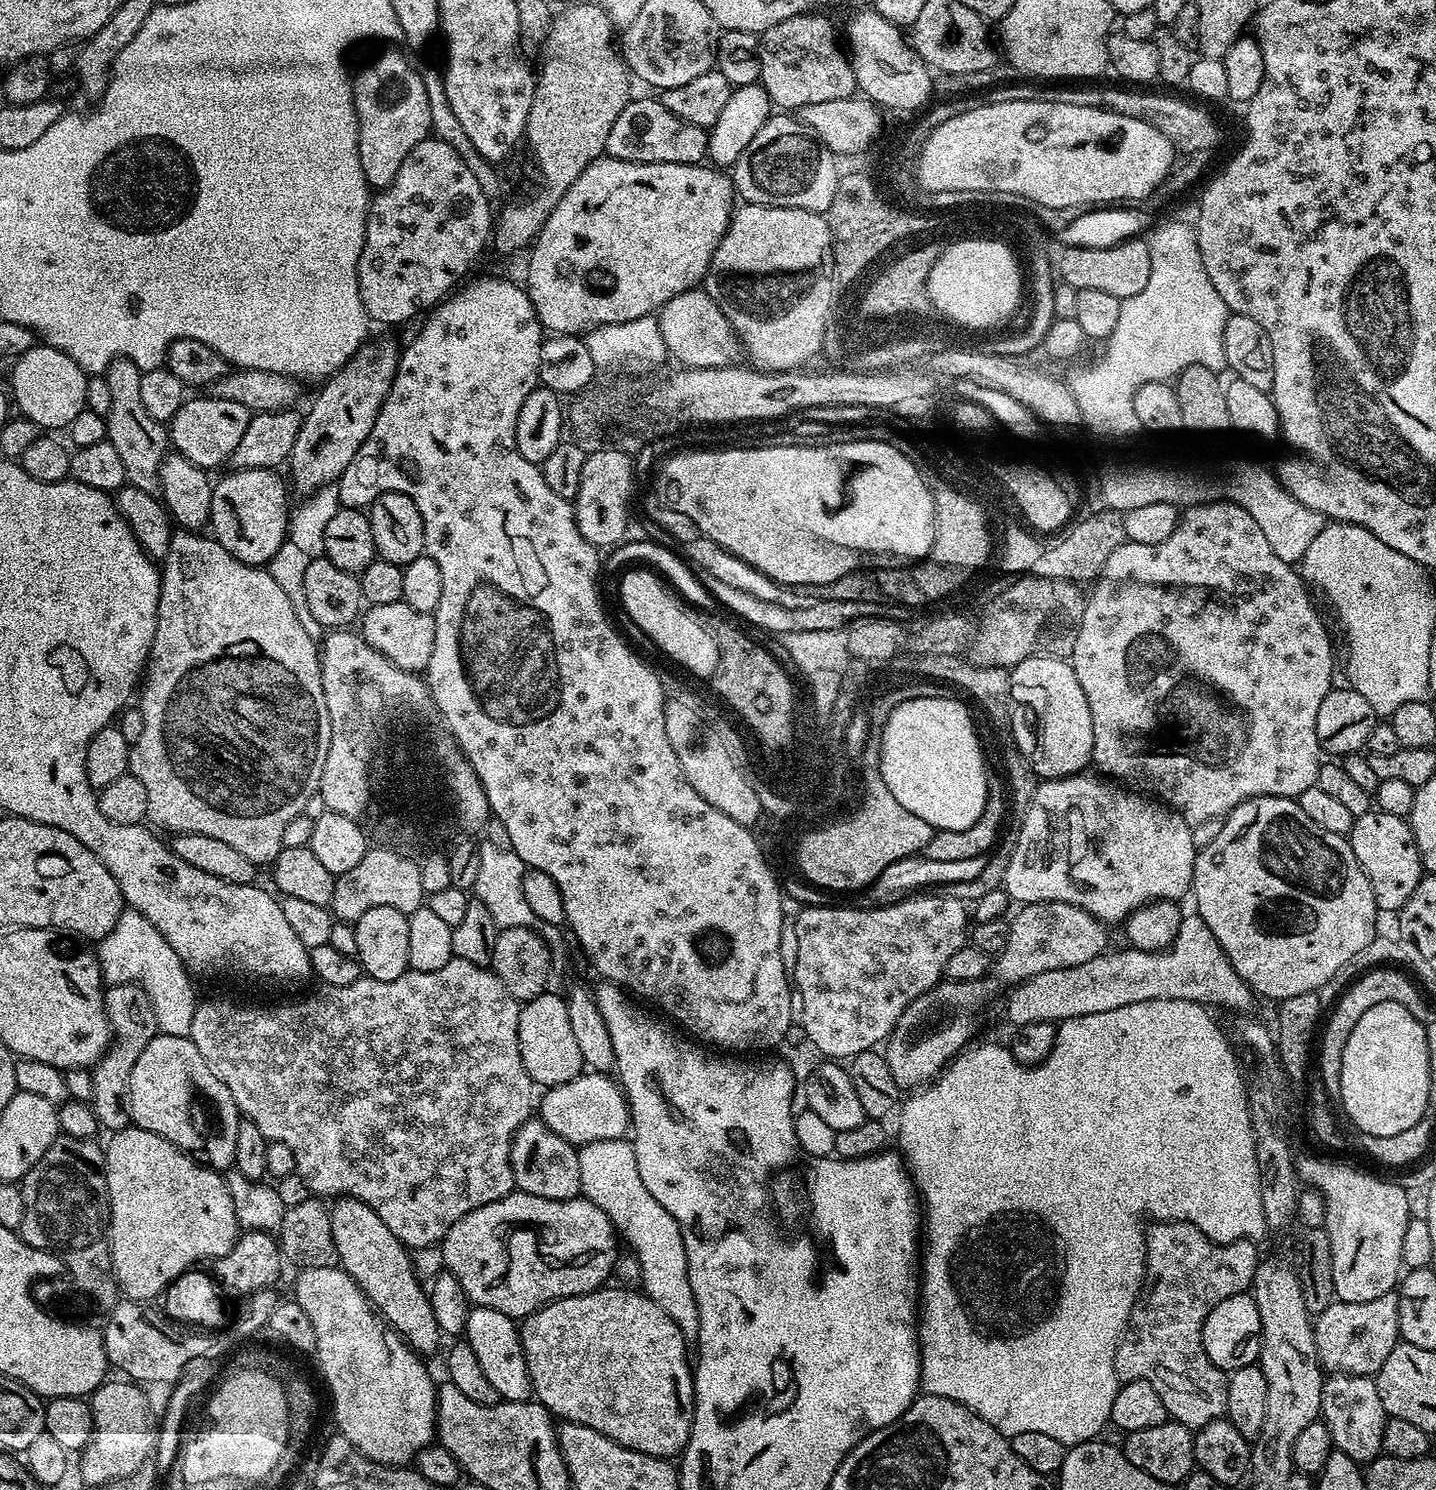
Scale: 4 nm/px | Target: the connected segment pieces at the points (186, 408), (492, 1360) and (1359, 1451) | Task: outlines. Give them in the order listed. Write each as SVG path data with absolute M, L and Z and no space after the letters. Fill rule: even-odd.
M200 394L197 400L185 399L184 404L170 421L170 444L179 455L185 456L194 466L205 470L213 470L220 463L227 461L235 446L246 431L249 410L242 402L226 402L222 398L214 398Z
M473 1307L468 1314L464 1336L470 1350L474 1350L474 1355L478 1357L486 1378L490 1378L494 1390L498 1390L501 1401L524 1402L533 1395L532 1380L528 1376L526 1358L520 1341L520 1330L513 1317L498 1310Z
M1329 1375L1324 1381L1320 1411L1322 1422L1332 1435L1335 1451L1357 1462L1371 1462L1381 1455L1386 1413L1373 1377Z

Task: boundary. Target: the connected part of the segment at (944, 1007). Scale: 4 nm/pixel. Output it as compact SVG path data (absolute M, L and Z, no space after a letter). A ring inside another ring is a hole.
M991 979L950 980L931 988L900 1015L896 1028L882 1048L882 1055L901 1089L916 1090L927 1086L973 1043L972 1035L980 1024L980 1011L992 996Z

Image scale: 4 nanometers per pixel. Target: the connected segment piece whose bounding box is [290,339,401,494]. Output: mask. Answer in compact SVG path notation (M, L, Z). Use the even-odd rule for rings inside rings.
M374 340L361 344L338 371L323 381L324 389L317 394L312 409L303 413L290 457L290 484L300 494L311 494L339 481L354 454L358 454L362 442L366 442L370 430L374 430L382 402L396 377L401 354L394 341Z

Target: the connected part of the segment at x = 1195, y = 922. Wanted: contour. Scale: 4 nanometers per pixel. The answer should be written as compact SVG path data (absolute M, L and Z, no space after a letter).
M1185 914L1182 926L1178 926L1178 934L1168 948L1158 952L1138 950L1124 946L1121 952L1105 950L1100 955L1090 958L1090 962L1082 962L1082 966L1070 966L1062 970L1046 970L1029 980L1015 985L1004 1004L1004 1012L1008 1020L1015 1026L1046 1022L1051 1024L1070 1018L1078 1018L1086 1014L1102 1014L1106 1010L1118 1010L1118 1006L1130 1006L1134 1002L1150 1002L1151 1000L1192 1000L1195 1004L1213 1006L1221 1004L1224 1008L1233 1008L1236 1014L1248 1014L1254 1001L1251 986L1240 977L1238 970L1226 958L1218 938L1210 934L1210 926L1202 922L1195 914Z

